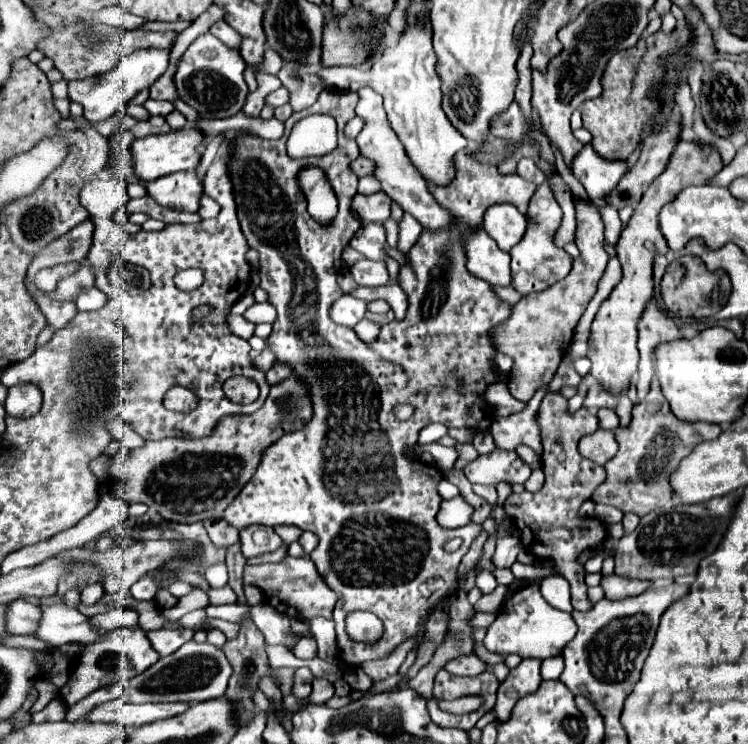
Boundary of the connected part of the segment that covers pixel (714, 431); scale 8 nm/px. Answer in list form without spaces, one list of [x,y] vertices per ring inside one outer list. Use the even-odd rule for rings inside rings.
[[[654,379],[650,385],[650,393],[644,397],[642,403],[634,405],[632,419],[626,427],[618,427],[616,431],[618,439],[618,453],[604,465],[606,469],[606,481],[594,491],[592,501],[612,505],[624,513],[636,513],[646,515],[656,507],[662,507],[664,503],[672,501],[672,487],[668,483],[668,477],[684,457],[692,453],[692,449],[708,439],[716,439],[722,429],[720,425],[696,421],[696,423],[684,423],[672,415],[668,401],[664,399],[658,381]]]

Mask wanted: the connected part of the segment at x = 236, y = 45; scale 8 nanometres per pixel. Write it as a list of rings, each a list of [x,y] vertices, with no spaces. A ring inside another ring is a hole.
[[[224,21],[214,23],[214,25],[210,27],[210,33],[212,33],[212,35],[216,35],[216,37],[218,37],[222,43],[226,43],[228,47],[232,47],[232,49],[236,49],[236,51],[240,51],[242,39],[240,39],[238,31],[234,31],[232,27],[228,27],[228,23],[224,23]]]

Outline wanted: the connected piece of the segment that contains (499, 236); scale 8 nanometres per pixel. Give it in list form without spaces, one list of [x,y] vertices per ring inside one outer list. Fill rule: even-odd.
[[[492,205],[484,213],[482,227],[498,243],[498,247],[508,253],[516,243],[520,243],[528,225],[526,217],[518,213],[514,205]]]

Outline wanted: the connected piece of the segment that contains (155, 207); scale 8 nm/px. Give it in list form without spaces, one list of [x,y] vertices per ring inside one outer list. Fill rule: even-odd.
[[[142,197],[142,199],[132,199],[130,201],[130,213],[148,213],[154,219],[162,219],[162,207],[152,199],[152,197]]]

